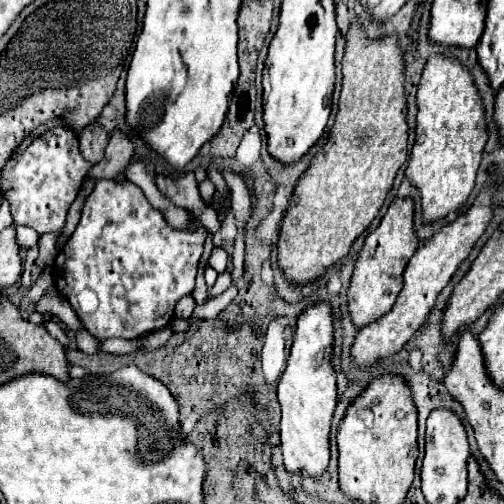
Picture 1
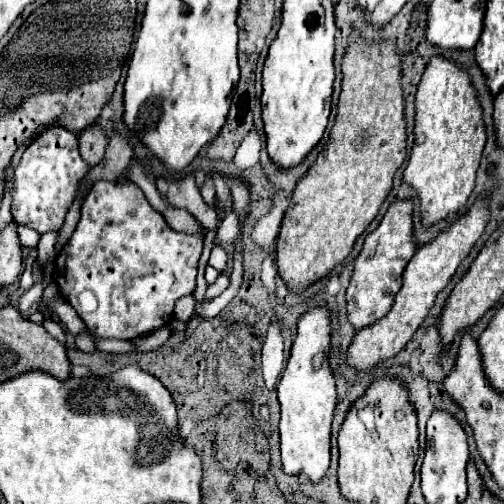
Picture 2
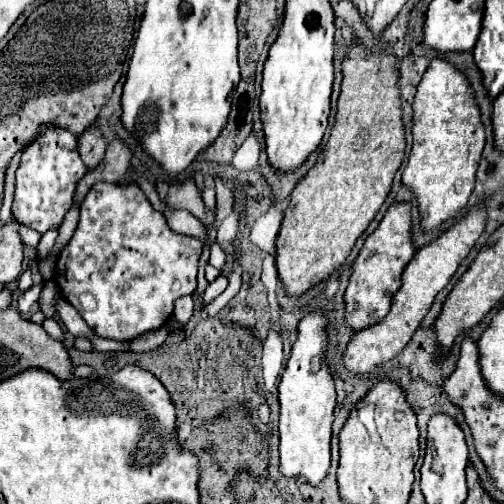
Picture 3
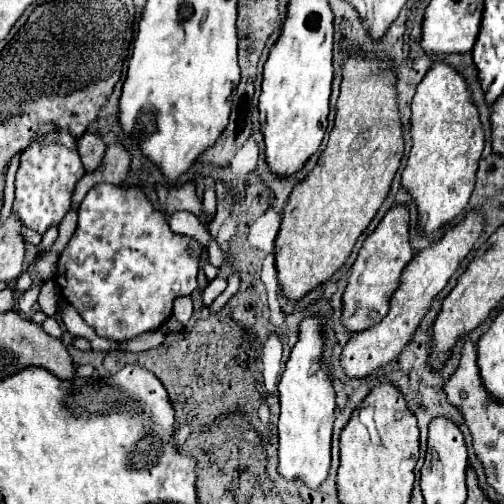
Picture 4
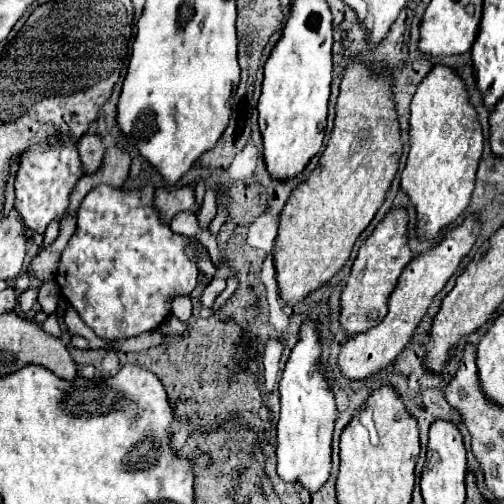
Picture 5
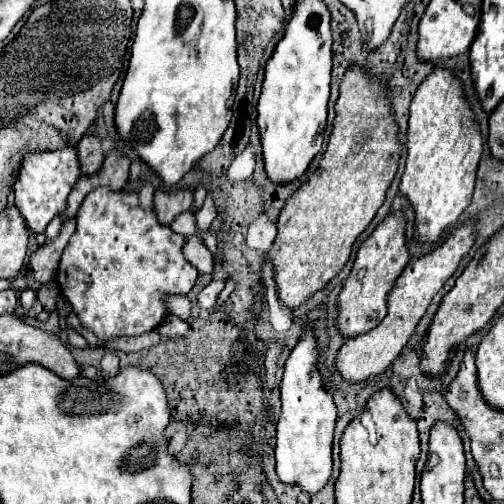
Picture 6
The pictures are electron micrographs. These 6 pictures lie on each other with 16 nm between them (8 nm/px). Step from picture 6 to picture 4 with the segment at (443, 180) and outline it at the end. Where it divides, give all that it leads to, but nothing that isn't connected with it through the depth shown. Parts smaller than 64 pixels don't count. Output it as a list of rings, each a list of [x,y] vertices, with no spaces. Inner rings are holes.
[[[432,62],[412,100],[412,150],[402,172],[402,186],[410,190],[424,234],[436,232],[468,206],[478,162],[484,150],[484,128],[472,102],[468,84],[446,62]]]

